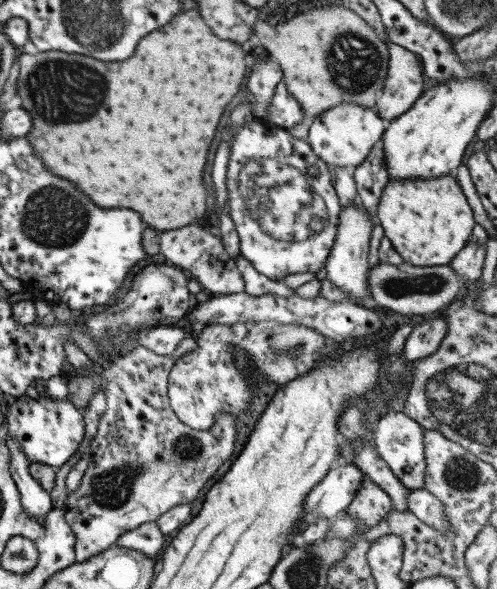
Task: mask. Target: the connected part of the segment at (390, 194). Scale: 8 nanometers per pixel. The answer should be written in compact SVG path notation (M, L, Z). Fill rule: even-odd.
M453 174L434 178L389 179L382 191L377 223L392 249L414 267L446 265L466 245L474 225L472 210Z

